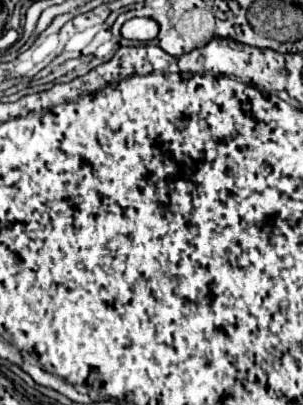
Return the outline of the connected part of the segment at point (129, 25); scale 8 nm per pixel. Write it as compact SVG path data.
M135 17L135 19L129 19L123 29L121 29L121 35L125 39L137 39L137 41L151 41L157 37L157 21L155 19L149 19L149 17Z

